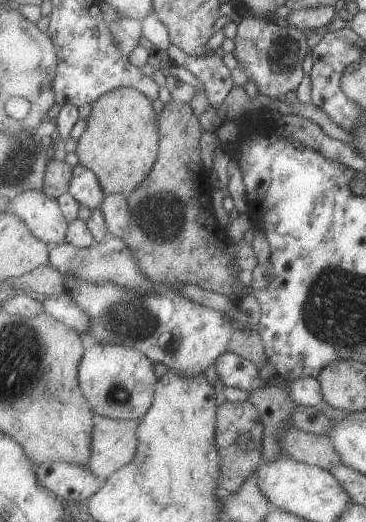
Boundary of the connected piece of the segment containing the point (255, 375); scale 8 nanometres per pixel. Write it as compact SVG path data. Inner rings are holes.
M230 350L216 359L215 370L224 386L244 389L249 393L267 383L267 380L260 378L259 367Z

